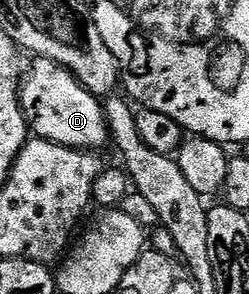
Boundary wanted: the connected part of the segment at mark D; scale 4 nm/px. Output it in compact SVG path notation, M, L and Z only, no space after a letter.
M35 57L32 62L31 74L28 77L26 74L19 95L30 132L36 138L70 149L102 150L102 145L108 144L109 132L100 98L90 93L65 67L53 63L53 59Z

